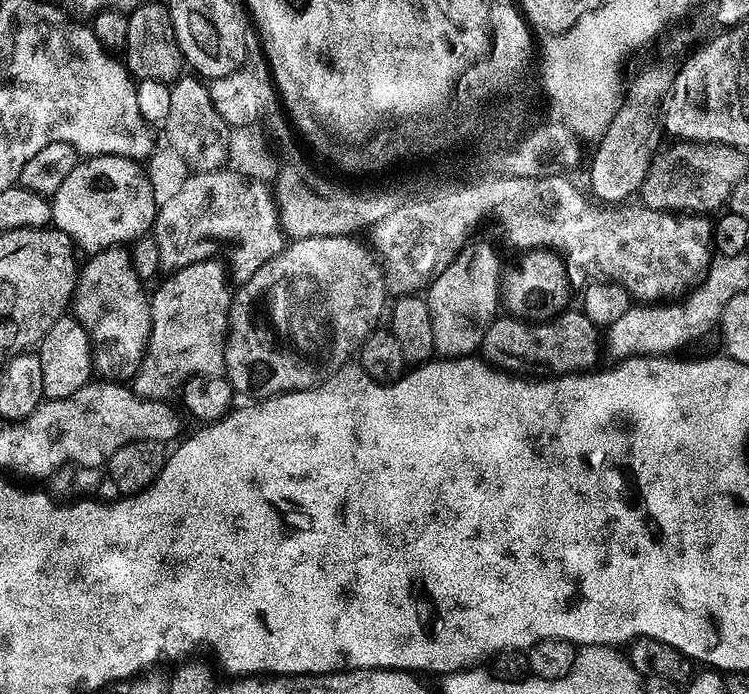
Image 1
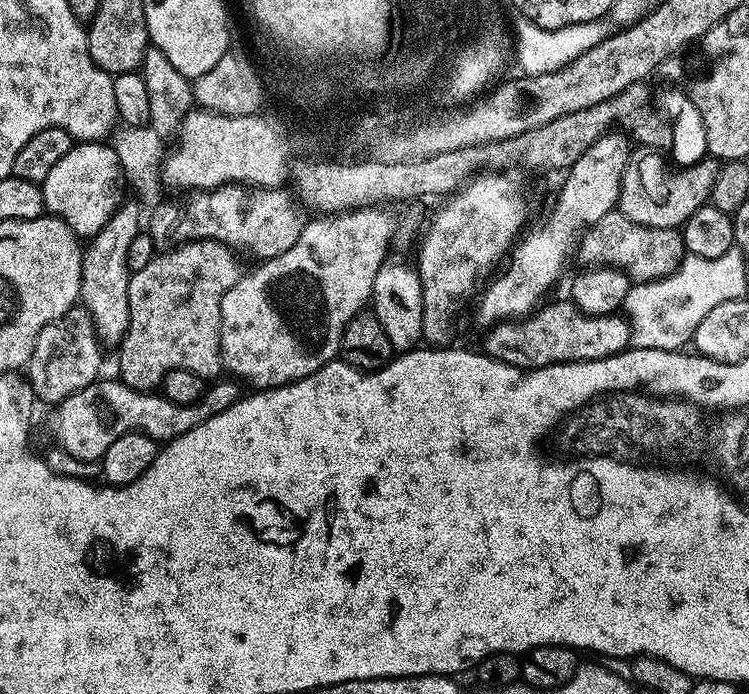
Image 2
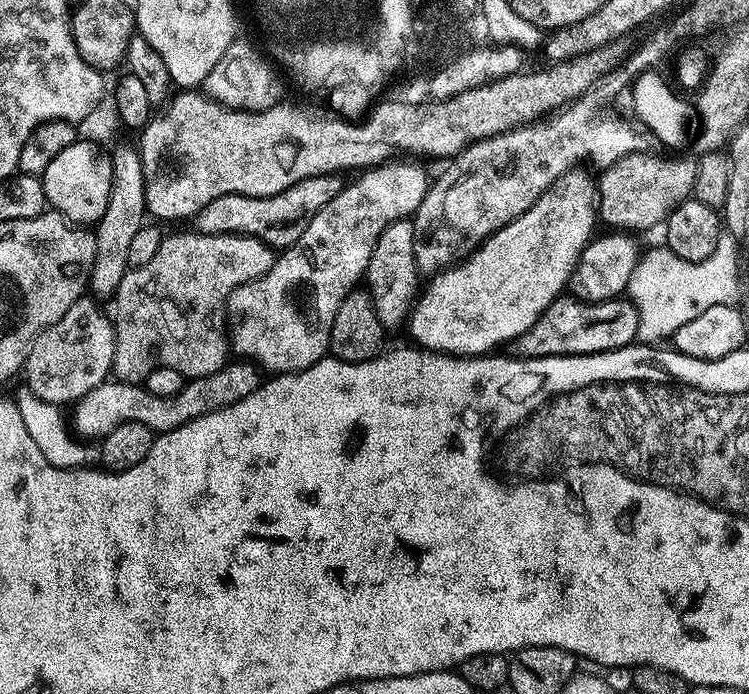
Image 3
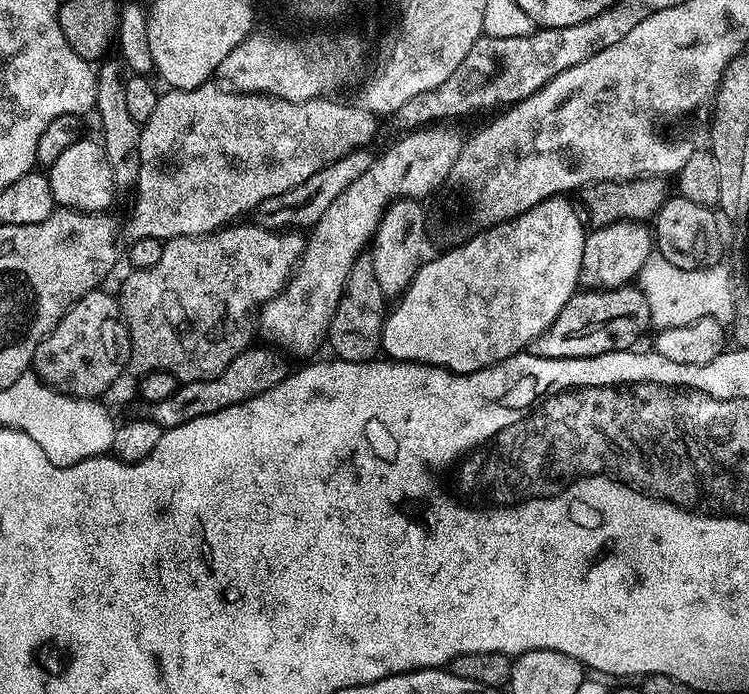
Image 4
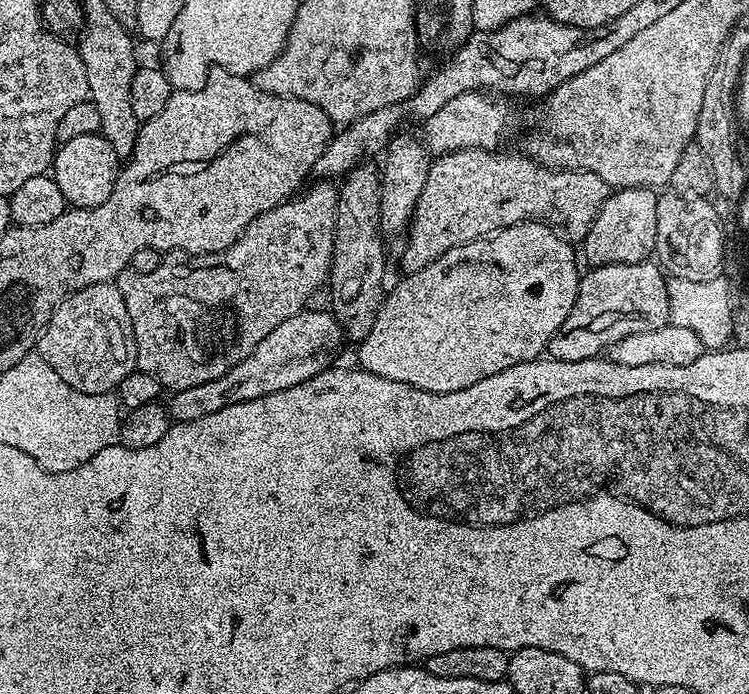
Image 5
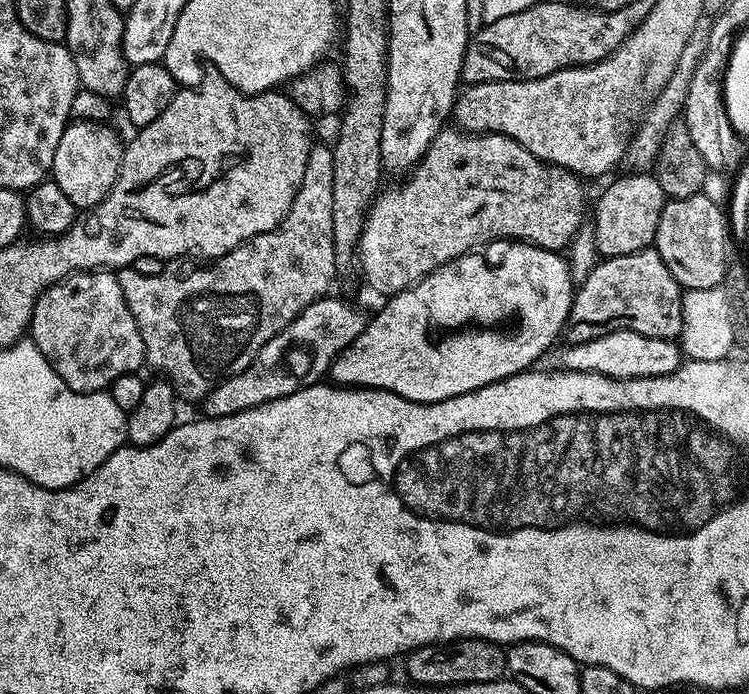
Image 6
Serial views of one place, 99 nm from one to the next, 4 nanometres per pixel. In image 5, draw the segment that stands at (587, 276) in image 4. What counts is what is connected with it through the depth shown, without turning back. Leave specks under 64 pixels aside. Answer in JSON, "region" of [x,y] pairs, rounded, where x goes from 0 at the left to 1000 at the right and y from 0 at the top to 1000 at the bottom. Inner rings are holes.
{"region":[[[829,271],[813,281],[777,349],[780,369],[790,386],[816,380],[858,380],[874,365],[879,343],[876,284],[877,278],[868,271]]]}

